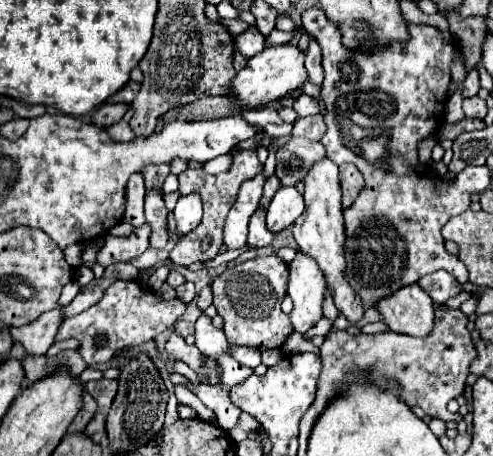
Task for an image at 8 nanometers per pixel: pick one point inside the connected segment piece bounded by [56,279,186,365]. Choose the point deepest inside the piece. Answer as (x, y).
(128, 315)

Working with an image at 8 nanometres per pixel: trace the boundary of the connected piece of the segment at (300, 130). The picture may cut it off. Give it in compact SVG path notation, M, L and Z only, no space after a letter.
M316 115L316 117L298 117L294 121L292 135L296 135L296 137L308 137L312 141L320 141L324 131L326 131L326 125L322 121L322 115Z

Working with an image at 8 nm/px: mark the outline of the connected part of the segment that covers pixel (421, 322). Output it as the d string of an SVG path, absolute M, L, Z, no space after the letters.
M418 283L382 299L376 307L384 315L386 325L396 333L426 337L432 331L434 303Z

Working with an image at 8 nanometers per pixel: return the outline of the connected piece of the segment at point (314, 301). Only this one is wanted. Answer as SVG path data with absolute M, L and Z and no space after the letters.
M296 253L290 263L288 295L294 301L290 321L298 333L306 333L322 317L324 299L324 275L312 257L306 253Z

